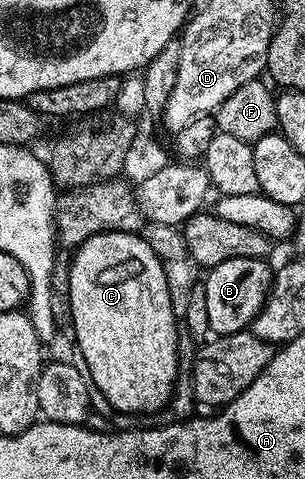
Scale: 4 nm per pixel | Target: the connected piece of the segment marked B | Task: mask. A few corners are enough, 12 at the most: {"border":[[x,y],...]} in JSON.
{"border":[[263,258],[222,260],[202,281],[213,335],[247,331],[272,289]]}

